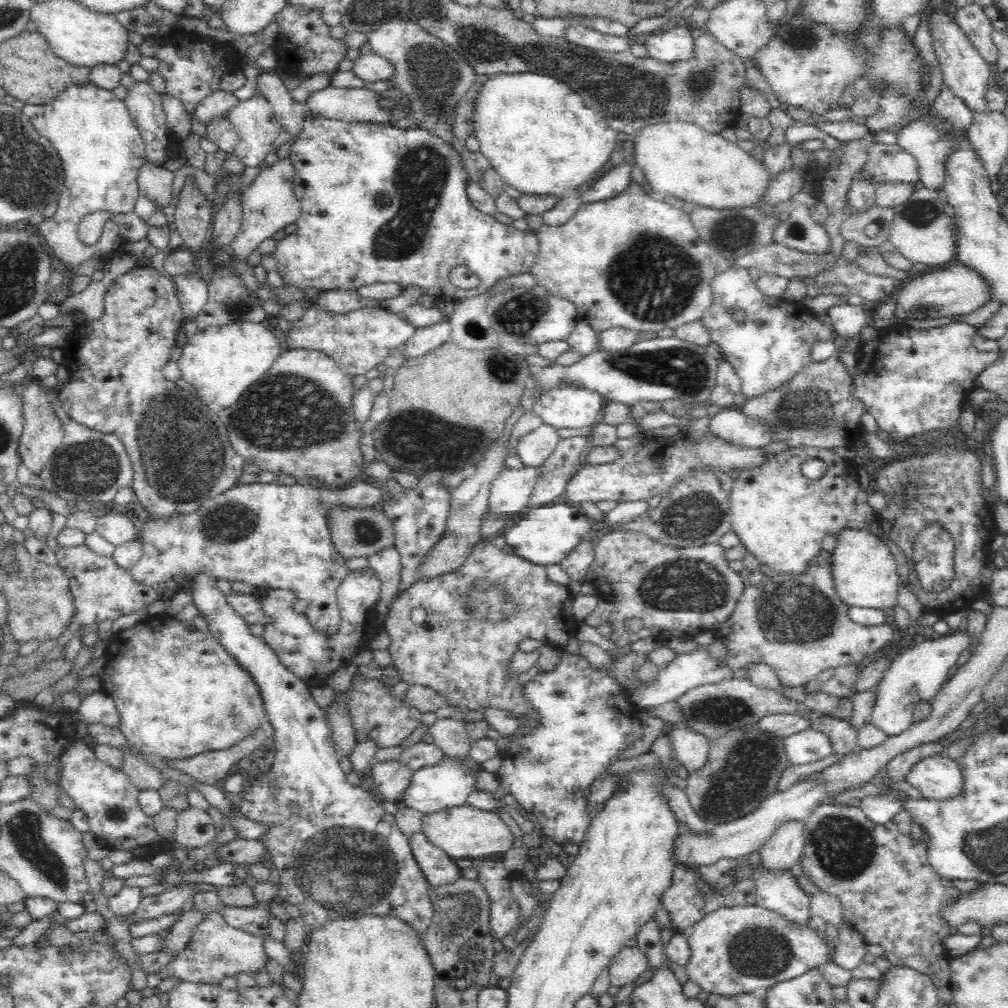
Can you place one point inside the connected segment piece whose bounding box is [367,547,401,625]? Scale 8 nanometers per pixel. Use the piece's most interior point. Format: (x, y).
(386, 566)

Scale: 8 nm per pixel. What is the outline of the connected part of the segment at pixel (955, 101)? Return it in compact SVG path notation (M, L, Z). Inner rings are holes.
M946 84L941 88L932 108L935 114L939 114L939 117L946 117L951 124L957 126L959 132L967 132L970 124L972 124L971 120L974 113L966 105L966 102L955 96Z

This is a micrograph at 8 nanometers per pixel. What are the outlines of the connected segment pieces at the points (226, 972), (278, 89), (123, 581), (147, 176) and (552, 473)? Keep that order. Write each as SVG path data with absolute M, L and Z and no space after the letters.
M204 890L193 896L194 907L206 911L208 916L192 933L187 945L174 960L158 970L160 982L164 980L180 980L184 982L202 983L208 986L219 986L224 978L238 978L240 974L256 976L266 974L266 964L270 957L264 948L264 939L249 932L234 928L227 924L224 917L215 908L219 905L218 891Z
M262 72L258 78L258 90L272 105L277 122L290 136L302 132L303 123L309 115L303 102L296 102L284 86L283 80L274 72Z
M85 546L73 547L58 547L55 553L59 566L64 568L65 574L69 577L71 593L74 596L74 606L76 606L76 616L68 628L68 632L64 632L60 638L41 644L35 651L27 655L18 655L13 663L20 670L32 671L36 666L36 662L44 656L44 653L56 644L66 645L72 636L79 632L82 626L95 624L104 620L111 621L132 614L140 610L145 610L152 605L156 600L159 600L159 595L152 586L146 584L138 584L134 581L129 570L120 568L115 564L112 557L98 556L90 548Z
M144 162L138 174L138 186L141 195L158 204L159 209L166 207L173 199L172 183L174 172L160 166Z
M580 435L560 440L552 456L540 466L544 471L544 478L534 487L527 505L519 512L519 518L521 514L528 514L528 510L564 500L566 486L578 467L580 454L586 448L588 438Z

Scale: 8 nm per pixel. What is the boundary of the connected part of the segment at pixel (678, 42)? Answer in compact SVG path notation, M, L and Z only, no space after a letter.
M683 23L649 35L645 42L648 56L662 63L693 60L696 56L695 40L690 28L690 25Z

